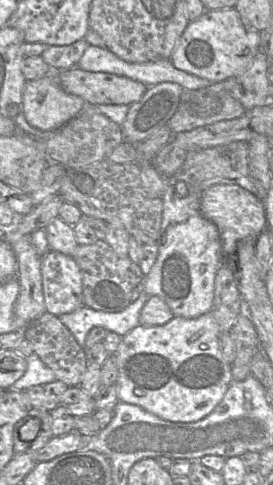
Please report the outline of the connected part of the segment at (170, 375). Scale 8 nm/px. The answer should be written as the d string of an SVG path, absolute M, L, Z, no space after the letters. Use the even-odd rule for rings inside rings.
M211 311L192 319L174 316L169 322L161 326L138 325L135 327L128 334L122 337L118 350L114 354L110 354L114 355L118 369L118 379L115 385L117 387L119 402L137 405L162 419L172 422L196 422L208 416L221 402L226 391L233 382L231 364L225 361L220 349L220 334L217 322Z

